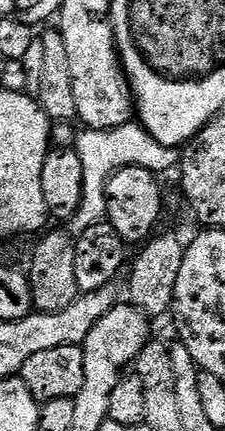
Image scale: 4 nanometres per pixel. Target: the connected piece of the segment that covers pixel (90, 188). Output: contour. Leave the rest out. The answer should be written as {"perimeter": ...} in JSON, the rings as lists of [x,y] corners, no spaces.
{"perimeter":[[[130,120],[119,128],[110,130],[90,130],[88,128],[80,131],[75,149],[79,160],[83,160],[83,200],[81,208],[77,212],[75,219],[78,227],[84,228],[93,226],[96,222],[102,221],[107,212],[107,200],[105,199],[105,189],[109,183],[109,175],[116,170],[122,170],[128,166],[138,166],[147,168],[154,172],[169,170],[178,165],[179,158],[170,147],[159,144],[154,140],[140,121]]]}

